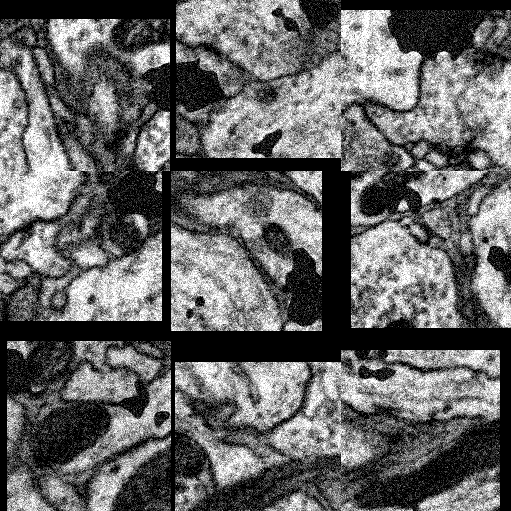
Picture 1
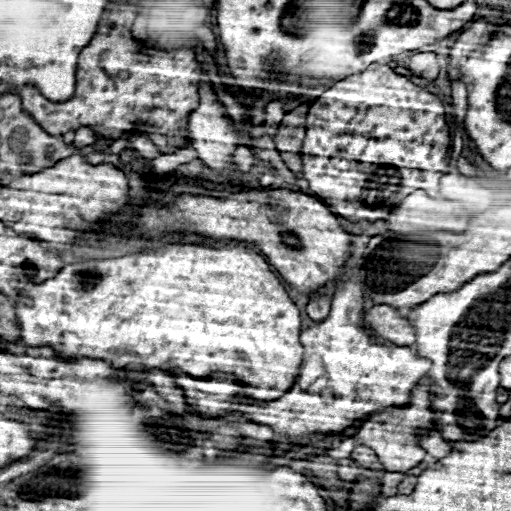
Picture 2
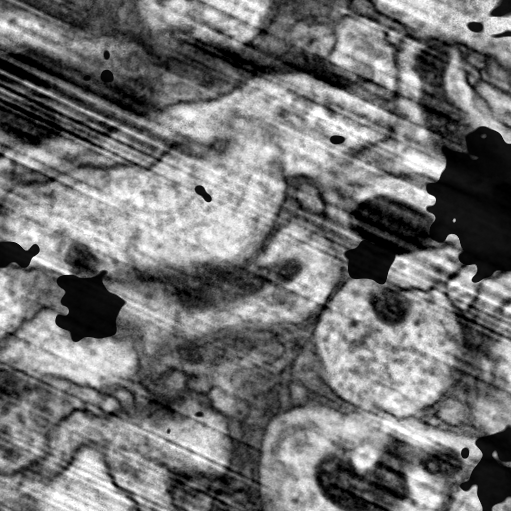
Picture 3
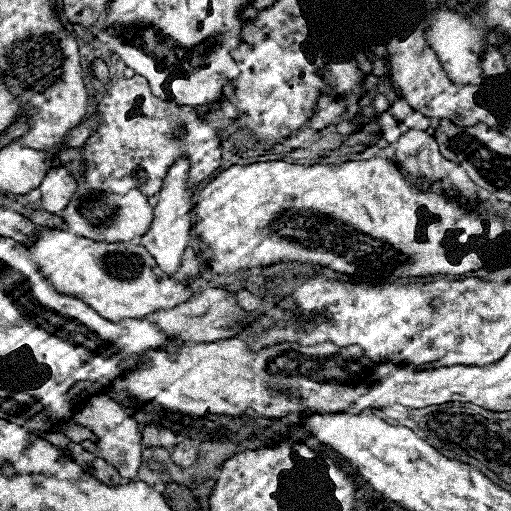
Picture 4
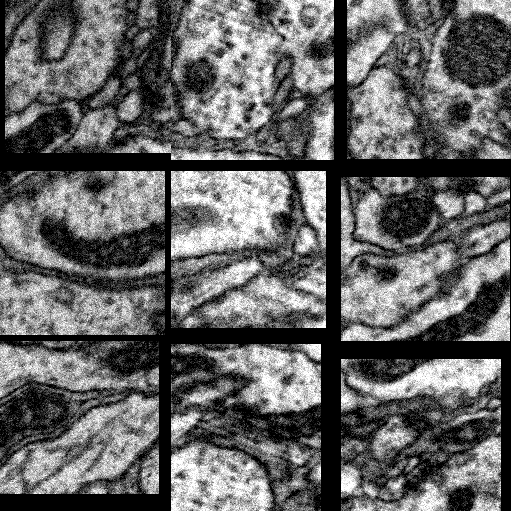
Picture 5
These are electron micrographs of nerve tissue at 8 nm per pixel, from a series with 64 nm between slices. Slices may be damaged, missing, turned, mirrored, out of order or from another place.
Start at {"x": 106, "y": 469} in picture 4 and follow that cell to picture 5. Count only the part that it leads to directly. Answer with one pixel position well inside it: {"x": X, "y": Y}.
{"x": 395, "y": 489}

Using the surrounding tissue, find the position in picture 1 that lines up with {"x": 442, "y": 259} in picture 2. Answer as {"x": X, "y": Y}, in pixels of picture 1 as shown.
{"x": 107, "y": 429}

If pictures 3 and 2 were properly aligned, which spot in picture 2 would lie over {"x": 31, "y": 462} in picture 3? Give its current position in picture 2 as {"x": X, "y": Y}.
{"x": 0, "y": 92}

